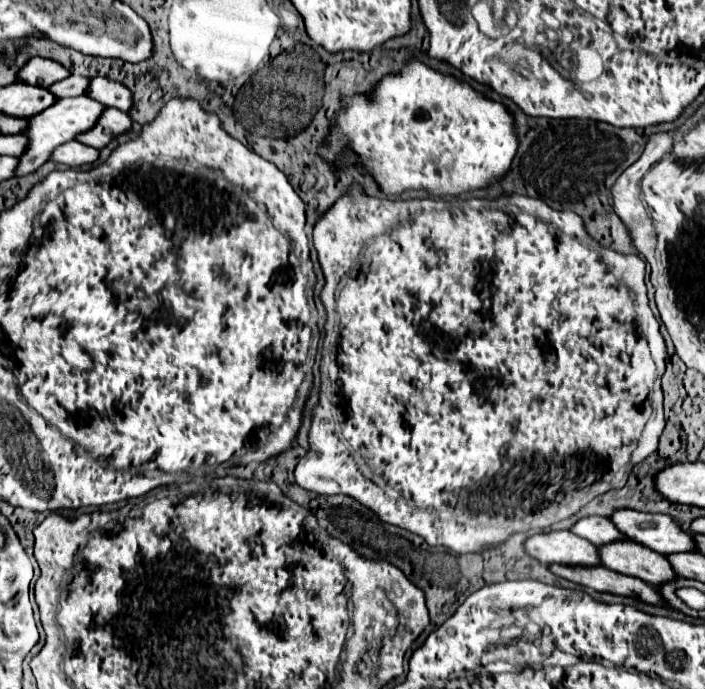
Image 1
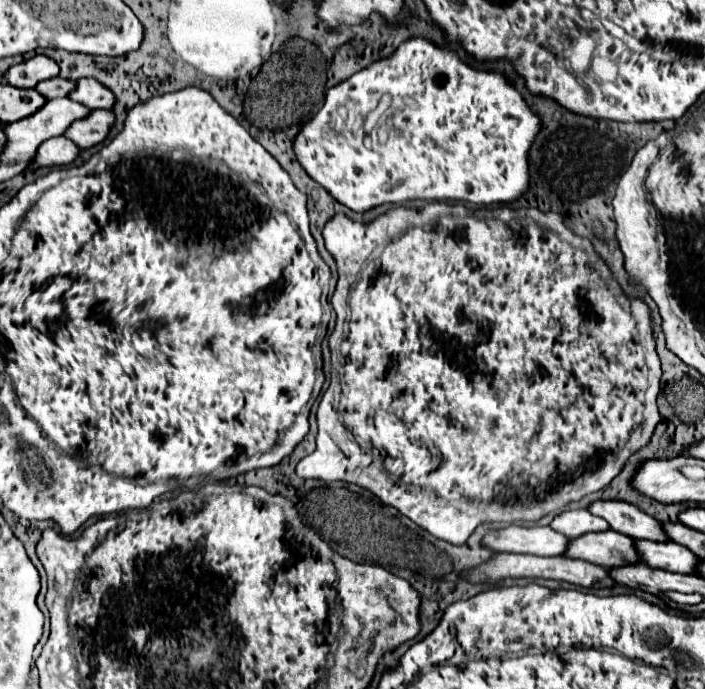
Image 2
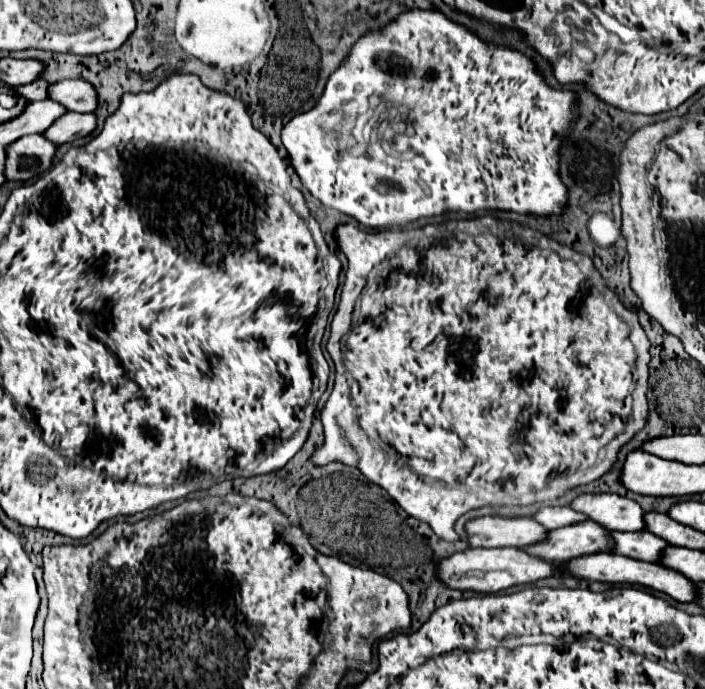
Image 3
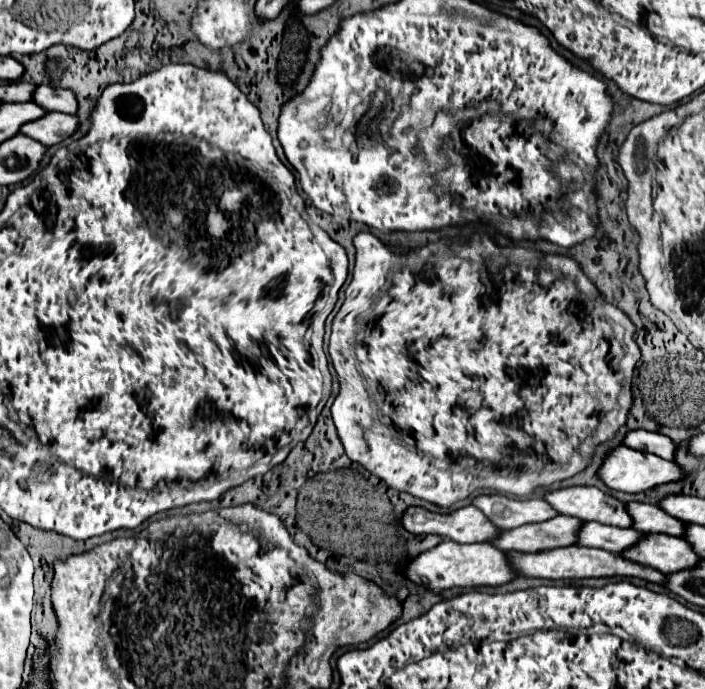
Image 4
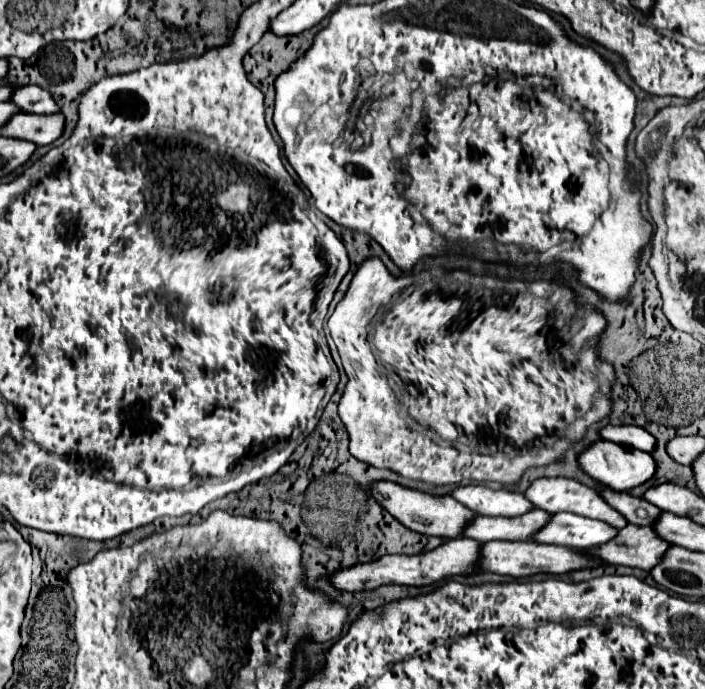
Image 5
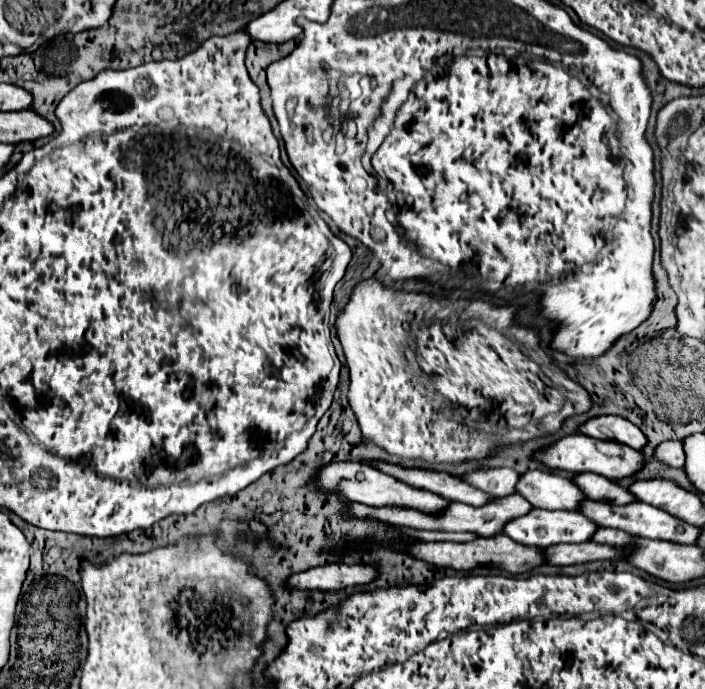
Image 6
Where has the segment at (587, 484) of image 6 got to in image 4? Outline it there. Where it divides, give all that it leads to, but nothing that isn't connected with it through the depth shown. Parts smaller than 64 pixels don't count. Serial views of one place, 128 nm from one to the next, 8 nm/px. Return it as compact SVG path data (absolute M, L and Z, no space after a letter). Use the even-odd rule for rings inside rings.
M630 502L628 512L634 518L634 528L644 534L668 534L682 538L686 524L668 516L660 506Z

